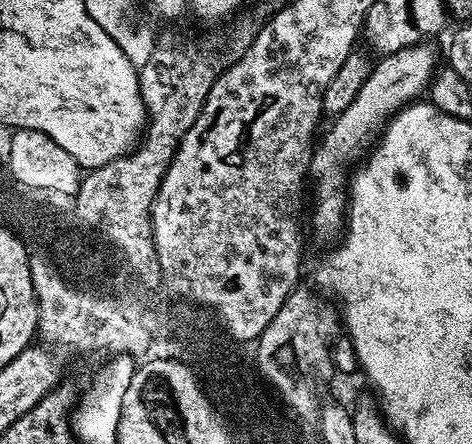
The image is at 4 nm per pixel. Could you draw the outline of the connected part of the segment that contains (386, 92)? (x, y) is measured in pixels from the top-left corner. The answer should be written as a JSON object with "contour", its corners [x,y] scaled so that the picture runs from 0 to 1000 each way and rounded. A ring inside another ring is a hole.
{"contour":[[[892,95],[873,99],[867,108],[843,113],[835,122],[811,128],[790,151],[784,176],[758,203],[758,216],[733,248],[701,273],[703,291],[667,327],[661,345],[659,403],[669,403],[669,471],[661,477],[657,514],[678,532],[722,529],[733,505],[733,471],[737,466],[737,437],[733,417],[739,412],[739,390],[729,390],[735,369],[752,372],[794,327],[814,282],[839,259],[850,243],[862,243],[883,221],[900,214],[903,200],[913,191],[917,169],[928,151],[924,117],[913,97]]]}

